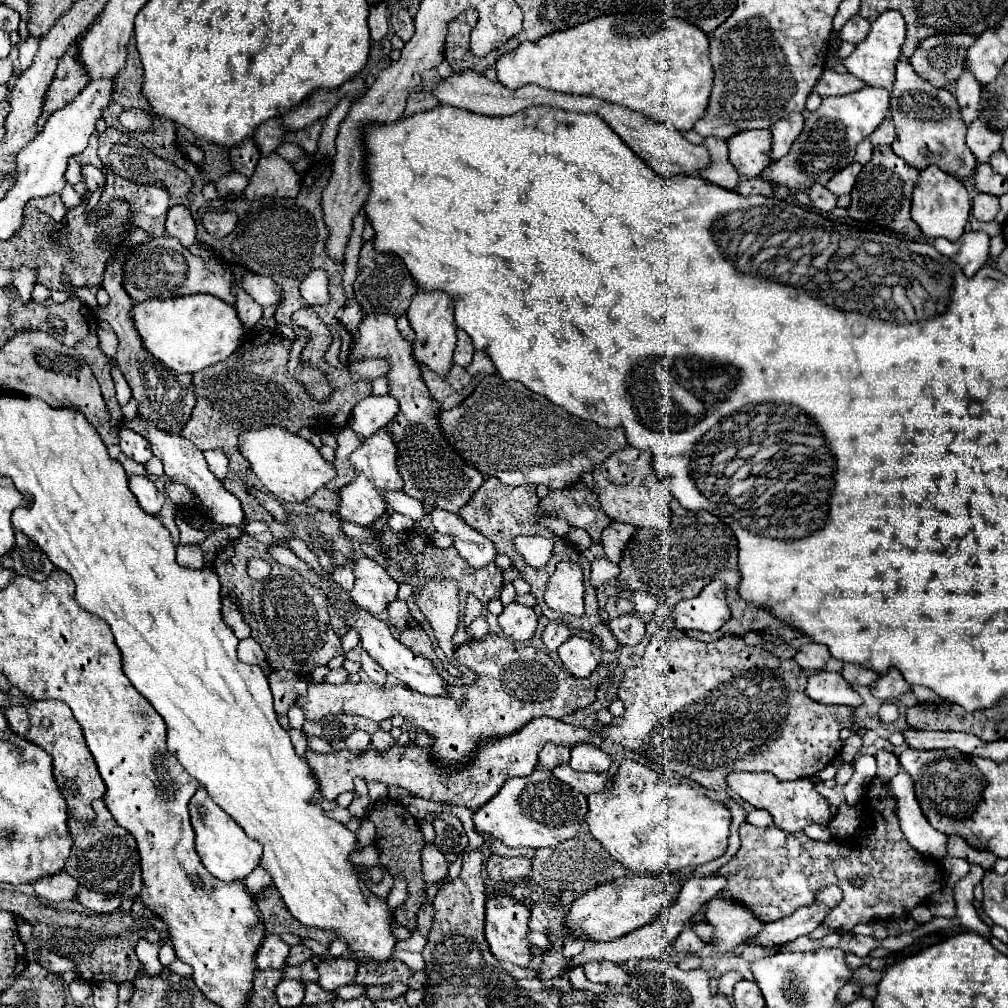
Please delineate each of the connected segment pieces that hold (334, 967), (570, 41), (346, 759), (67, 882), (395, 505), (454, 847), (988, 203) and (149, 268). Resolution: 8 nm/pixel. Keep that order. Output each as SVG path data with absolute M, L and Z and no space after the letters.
M334 958L334 960L322 960L316 964L316 970L320 974L318 978L318 986L322 990L336 990L340 986L346 986L346 984L352 984L354 976L356 976L356 968L358 968L358 962L352 960L352 958Z
M636 14L602 16L538 42L526 42L496 62L498 80L508 88L538 84L564 94L590 94L638 110L652 120L688 132L702 118L712 90L708 36L678 18Z
M534 718L530 724L526 724L516 734L510 734L500 740L486 742L478 748L478 756L474 756L470 768L460 768L456 772L438 768L430 760L430 750L418 748L418 746L406 746L406 744L394 744L388 750L374 750L368 748L360 756L354 756L350 750L336 750L330 754L312 752L306 748L306 760L312 766L312 770L318 774L318 782L322 788L322 796L328 800L334 800L342 792L354 790L354 778L362 776L366 782L384 782L384 784L396 784L404 786L410 794L436 800L436 802L450 802L456 806L466 806L472 812L482 808L502 784L514 776L528 776L534 772L538 764L538 754L544 748L544 744L558 744L558 746L578 746L580 742L590 742L594 736L594 730L588 730L584 726L566 724L562 720L554 718Z
M58 872L34 882L34 890L48 902L78 902L78 880L74 880L68 872Z
M388 492L386 494L386 502L394 512L400 512L408 518L412 518L414 522L420 522L426 512L424 512L424 502L422 500L414 500L412 496L406 496L404 492Z
M448 812L434 814L434 830L436 830L436 840L434 840L436 848L446 856L448 862L456 860L456 856L468 844L468 836L462 828L462 820Z
M978 192L974 196L974 204L972 204L972 214L976 220L980 222L990 222L996 218L996 212L1000 210L1000 202L998 196L990 196L990 194L982 194Z
M172 236L152 238L150 242L136 248L124 266L124 288L132 296L134 302L144 300L168 300L174 296L186 294L212 294L220 300L236 306L236 296L232 294L232 272L226 262L218 260L202 260L188 252L178 240Z

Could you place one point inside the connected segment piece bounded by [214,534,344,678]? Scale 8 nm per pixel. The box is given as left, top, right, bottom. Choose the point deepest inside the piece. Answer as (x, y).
(290, 618)

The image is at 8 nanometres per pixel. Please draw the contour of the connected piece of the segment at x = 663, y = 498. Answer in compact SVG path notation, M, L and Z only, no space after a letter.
M624 448L604 460L602 466L592 470L594 476L594 494L598 496L600 508L616 522L626 522L636 528L662 528L670 522L670 488L658 480L650 468L650 454Z

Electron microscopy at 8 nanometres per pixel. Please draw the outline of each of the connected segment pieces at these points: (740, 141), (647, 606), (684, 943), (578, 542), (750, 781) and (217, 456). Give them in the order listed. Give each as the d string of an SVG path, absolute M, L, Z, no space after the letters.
M746 130L738 136L732 136L728 142L730 162L740 176L756 178L772 162L770 156L772 136L770 130Z
M634 592L630 596L630 602L634 604L634 612L638 614L652 614L656 610L656 600L644 592Z
M684 928L674 942L674 950L682 952L682 954L696 954L702 950L702 946L704 946L704 942L696 936L696 932L692 928Z
M572 530L572 532L568 532L568 534L564 536L564 540L566 540L566 542L570 542L570 540L572 540L572 546L582 548L582 550L590 548L590 544L592 544L590 536L588 536L584 530Z
M730 772L726 782L728 782L728 786L730 786L730 790L734 794L738 794L746 802L750 802L754 808L768 810L772 814L772 818L774 818L774 826L780 828L780 830L786 830L790 834L804 832L804 828L810 826L810 824L828 826L830 820L834 818L830 802L822 794L816 792L810 778L802 778L802 780L794 780L794 782L780 782L770 774Z
M210 450L210 452L204 452L204 458L206 458L206 462L208 462L208 468L210 468L210 472L216 476L216 478L226 478L226 474L228 474L228 458L226 458L226 454L224 452L220 452L220 450Z

